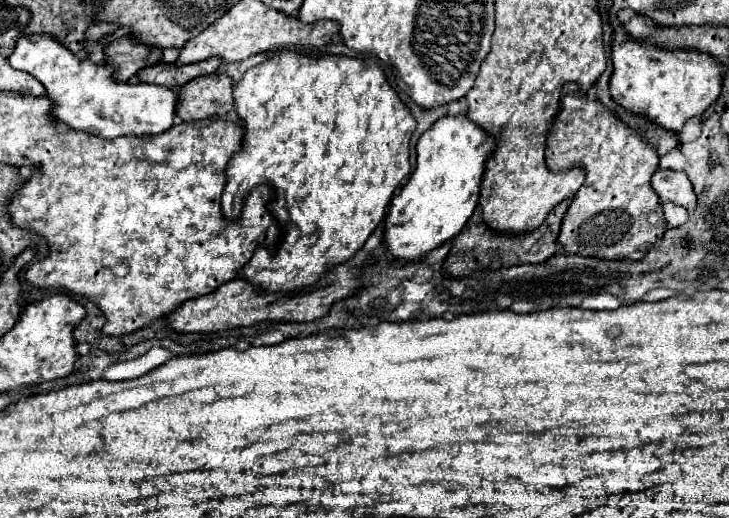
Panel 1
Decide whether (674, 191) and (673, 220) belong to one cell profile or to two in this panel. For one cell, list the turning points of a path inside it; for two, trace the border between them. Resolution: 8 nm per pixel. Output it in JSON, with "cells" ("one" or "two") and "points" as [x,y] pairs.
{"cells":"two","points":[[662,202],[671,201],[672,203],[680,204],[682,205],[682,207],[685,207],[690,213]]}

